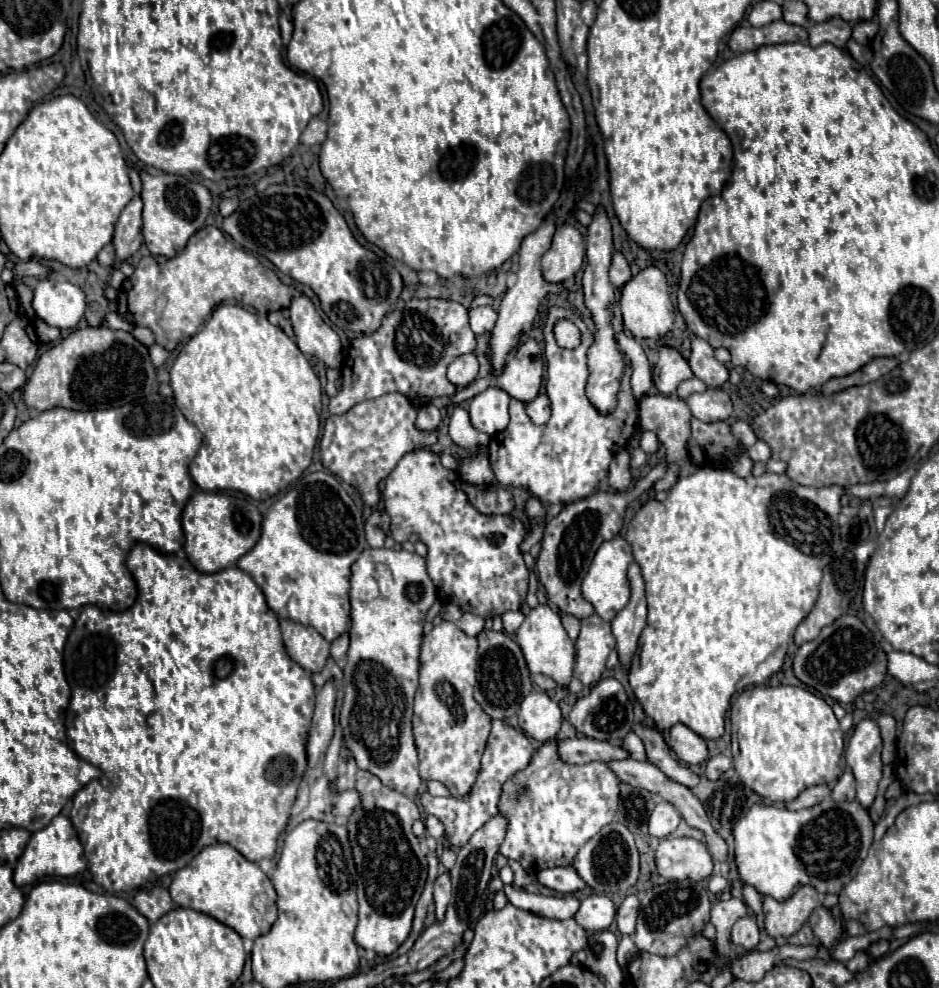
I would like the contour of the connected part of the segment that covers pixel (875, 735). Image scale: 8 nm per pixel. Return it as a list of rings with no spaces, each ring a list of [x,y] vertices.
[[[862,720],[848,742],[846,762],[856,778],[856,798],[864,808],[870,808],[878,782],[882,778],[882,738],[874,720]]]

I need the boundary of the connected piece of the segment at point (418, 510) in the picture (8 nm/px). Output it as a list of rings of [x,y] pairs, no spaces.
[[[430,448],[408,452],[386,478],[382,498],[390,516],[392,538],[396,542],[404,542],[412,534],[418,534],[418,538],[426,544],[428,576],[432,578],[438,590],[438,598],[444,604],[456,604],[464,612],[472,612],[478,616],[504,614],[508,610],[520,608],[520,602],[524,602],[528,592],[528,568],[520,554],[520,542],[526,536],[522,522],[512,516],[486,516],[476,512],[462,492],[460,476],[452,470],[446,470],[440,464],[438,454],[434,454]]]

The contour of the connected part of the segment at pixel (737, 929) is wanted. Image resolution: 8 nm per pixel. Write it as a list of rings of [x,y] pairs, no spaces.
[[[744,916],[734,924],[734,928],[732,928],[734,946],[738,946],[740,950],[752,950],[752,948],[756,948],[758,940],[760,940],[760,930],[752,916]]]

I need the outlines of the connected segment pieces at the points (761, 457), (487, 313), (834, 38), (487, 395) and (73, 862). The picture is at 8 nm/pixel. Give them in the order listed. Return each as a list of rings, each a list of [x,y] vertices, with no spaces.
[[[758,440],[750,448],[750,458],[756,462],[766,462],[766,460],[770,460],[770,456],[772,456],[772,450],[768,448],[768,444],[764,444],[764,440]]]
[[[476,306],[468,310],[470,328],[474,334],[490,334],[496,324],[496,312],[492,306]]]
[[[832,18],[816,24],[810,30],[810,46],[820,46],[824,42],[830,42],[836,44],[838,48],[844,48],[850,34],[852,34],[852,26],[848,22],[844,22],[842,18]]]
[[[486,388],[470,402],[470,422],[478,432],[494,436],[508,426],[510,396],[500,388]]]
[[[58,814],[52,824],[48,824],[44,830],[38,830],[30,836],[28,848],[20,856],[16,868],[14,868],[14,884],[16,886],[32,886],[38,884],[44,876],[76,876],[86,868],[86,858],[82,856],[84,848],[78,840],[76,830],[72,828],[70,818]]]

